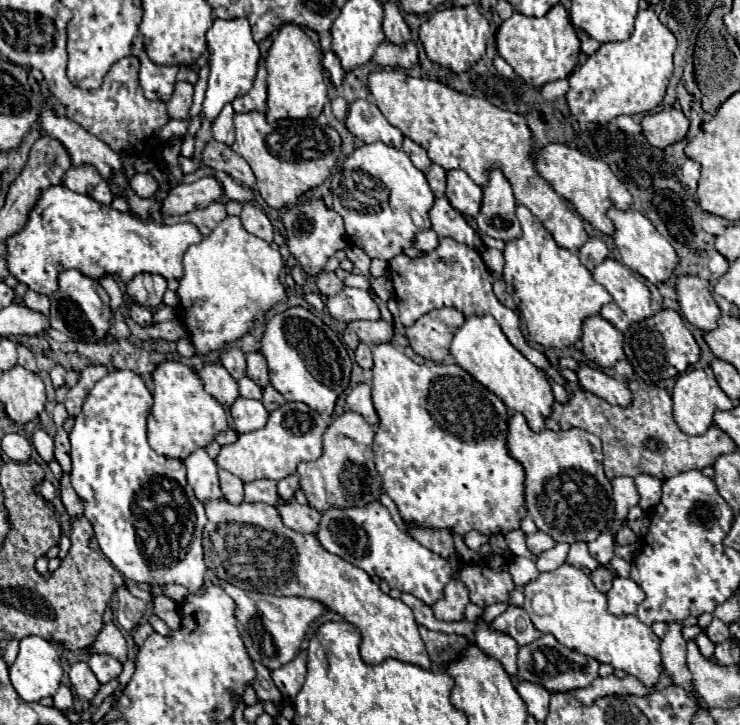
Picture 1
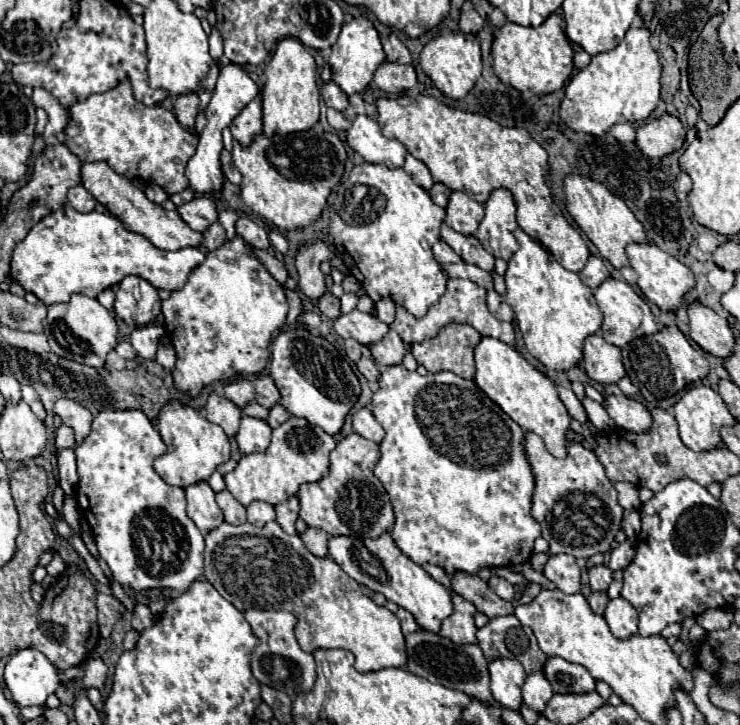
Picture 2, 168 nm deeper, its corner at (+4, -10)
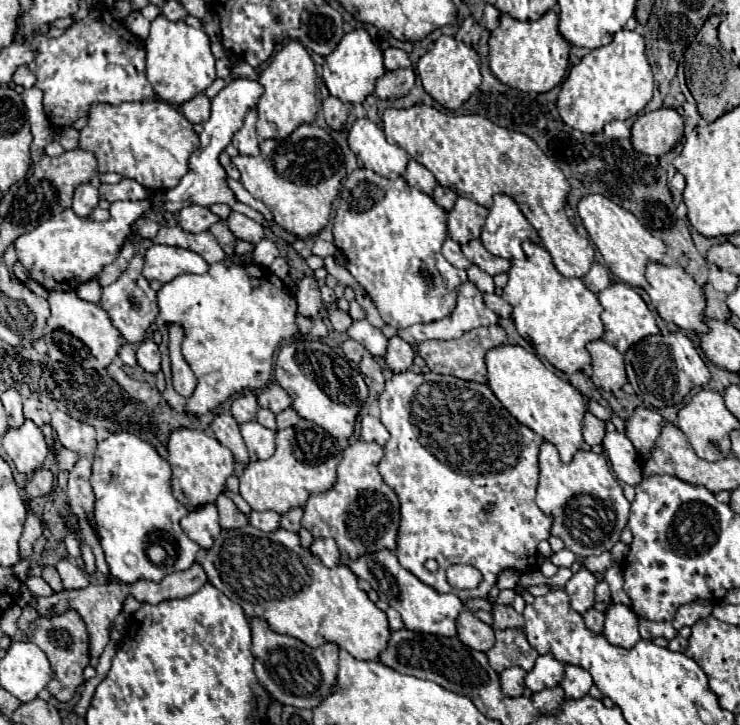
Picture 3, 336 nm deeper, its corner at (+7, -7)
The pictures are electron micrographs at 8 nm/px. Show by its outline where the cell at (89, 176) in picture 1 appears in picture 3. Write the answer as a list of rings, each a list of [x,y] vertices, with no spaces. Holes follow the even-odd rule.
[[[81,184],[75,190],[73,196],[73,212],[77,216],[89,216],[99,202],[99,194],[97,194],[97,186],[95,184]]]

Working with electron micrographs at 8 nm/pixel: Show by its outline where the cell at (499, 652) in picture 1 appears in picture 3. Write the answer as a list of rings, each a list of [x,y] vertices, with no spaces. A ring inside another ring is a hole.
[[[507,668],[505,672],[501,672],[501,688],[505,692],[505,696],[511,696],[511,698],[517,698],[523,694],[525,690],[525,670],[521,668]]]

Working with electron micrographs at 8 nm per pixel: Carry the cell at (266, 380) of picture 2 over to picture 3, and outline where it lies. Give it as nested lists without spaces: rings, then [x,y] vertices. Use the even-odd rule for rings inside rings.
[[[269,384],[257,392],[257,400],[261,408],[269,408],[273,414],[283,412],[293,404],[291,396],[279,386],[279,384]]]

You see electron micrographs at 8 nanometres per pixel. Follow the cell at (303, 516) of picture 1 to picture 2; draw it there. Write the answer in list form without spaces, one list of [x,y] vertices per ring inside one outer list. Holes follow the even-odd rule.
[[[306,527],[306,531],[300,533],[298,537],[302,539],[304,547],[306,547],[310,553],[314,553],[316,557],[324,557],[324,555],[328,553],[328,545],[326,545],[328,533],[326,533],[324,529],[318,529],[318,527]]]

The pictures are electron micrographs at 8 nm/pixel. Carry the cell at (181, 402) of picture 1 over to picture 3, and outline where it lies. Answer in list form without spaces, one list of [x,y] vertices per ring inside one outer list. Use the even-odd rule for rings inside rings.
[[[181,428],[169,438],[169,464],[173,494],[191,512],[205,504],[215,504],[217,496],[225,490],[225,480],[233,474],[235,458],[229,448],[221,446],[219,440],[207,436],[205,432]]]

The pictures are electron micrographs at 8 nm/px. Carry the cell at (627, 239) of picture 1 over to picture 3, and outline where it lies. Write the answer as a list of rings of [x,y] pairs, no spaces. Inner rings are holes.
[[[649,264],[647,266],[647,282],[649,282],[649,298],[651,298],[651,304],[655,306],[655,310],[659,312],[659,316],[665,320],[665,322],[671,322],[683,330],[689,330],[689,332],[695,332],[695,334],[703,334],[703,332],[709,332],[707,324],[705,324],[705,294],[703,294],[703,288],[697,286],[697,282],[685,274],[685,270],[677,264]]]

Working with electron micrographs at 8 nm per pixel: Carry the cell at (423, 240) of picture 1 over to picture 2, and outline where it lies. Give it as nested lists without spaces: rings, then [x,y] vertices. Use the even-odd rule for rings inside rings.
[[[438,241],[432,245],[432,253],[434,253],[434,259],[438,263],[458,263],[460,257],[444,243],[444,241]]]

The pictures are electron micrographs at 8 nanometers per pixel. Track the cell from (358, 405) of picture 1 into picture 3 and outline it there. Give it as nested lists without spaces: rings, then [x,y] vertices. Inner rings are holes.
[[[363,416],[361,420],[361,440],[365,442],[375,442],[379,446],[385,446],[389,438],[389,432],[387,428],[381,424],[379,418],[373,418],[373,416]]]

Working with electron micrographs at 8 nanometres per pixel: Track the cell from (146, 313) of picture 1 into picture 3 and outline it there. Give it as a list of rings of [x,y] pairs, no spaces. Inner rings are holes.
[[[151,338],[143,340],[137,346],[137,362],[145,372],[151,372],[151,374],[157,374],[161,370],[161,354],[157,344]]]

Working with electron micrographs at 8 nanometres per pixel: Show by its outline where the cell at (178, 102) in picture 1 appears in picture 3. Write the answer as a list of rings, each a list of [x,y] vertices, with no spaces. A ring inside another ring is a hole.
[[[197,94],[189,102],[185,102],[181,110],[191,124],[203,124],[211,114],[211,100],[205,94]]]

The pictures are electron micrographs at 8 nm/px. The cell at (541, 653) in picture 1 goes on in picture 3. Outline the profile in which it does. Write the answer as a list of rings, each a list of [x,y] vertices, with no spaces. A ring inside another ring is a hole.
[[[567,666],[565,670],[565,680],[561,682],[561,688],[565,690],[565,696],[567,698],[573,698],[573,700],[579,700],[583,698],[589,688],[593,686],[593,680],[589,676],[589,672],[585,672],[583,668],[577,668],[577,666]]]

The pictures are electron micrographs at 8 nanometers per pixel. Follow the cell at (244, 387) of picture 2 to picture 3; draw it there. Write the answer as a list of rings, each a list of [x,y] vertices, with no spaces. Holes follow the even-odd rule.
[[[253,392],[249,394],[243,394],[243,396],[237,396],[233,398],[231,402],[231,416],[239,422],[239,424],[245,424],[245,422],[253,422],[255,420],[255,414],[257,414],[257,398]]]

